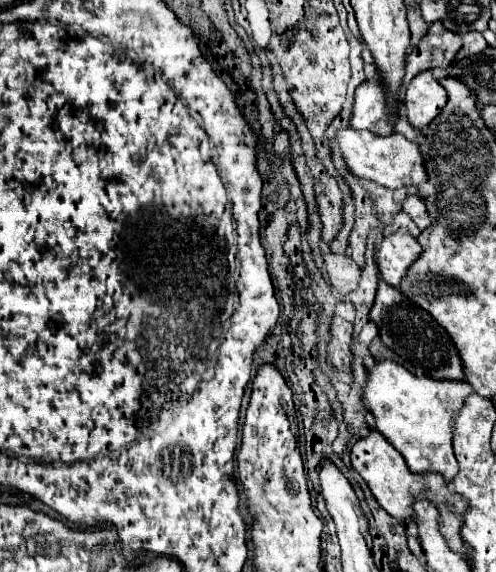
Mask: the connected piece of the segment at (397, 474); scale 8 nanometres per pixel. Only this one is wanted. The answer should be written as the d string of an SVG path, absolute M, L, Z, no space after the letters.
M372 430L368 436L360 438L350 452L350 462L352 468L362 476L362 480L368 484L370 492L374 494L374 498L378 500L378 504L392 514L398 522L410 520L412 518L412 504L420 498L428 498L436 504L436 508L440 510L440 524L442 524L442 534L444 538L450 542L450 548L468 556L468 548L460 538L460 526L462 526L462 514L466 512L466 502L464 498L458 498L458 494L448 488L444 484L444 480L438 474L412 474L406 466L406 460L402 458L402 454L398 450L394 450L394 446L390 446L390 442L386 438L382 438L382 434L378 434L376 430Z

